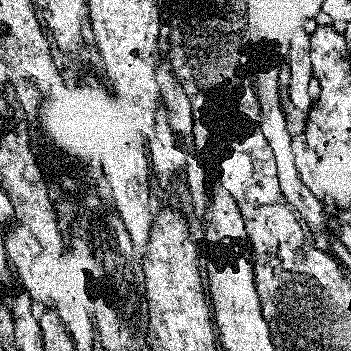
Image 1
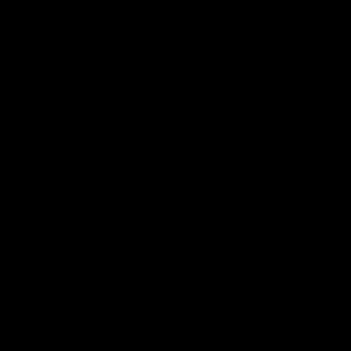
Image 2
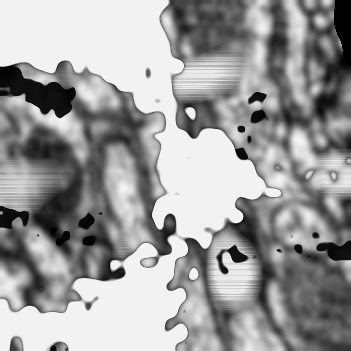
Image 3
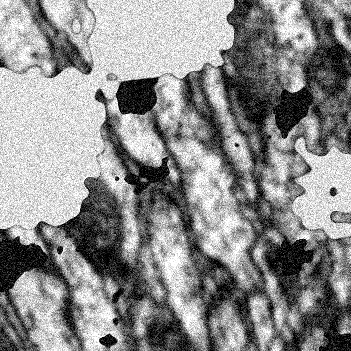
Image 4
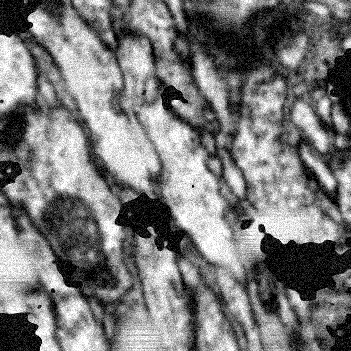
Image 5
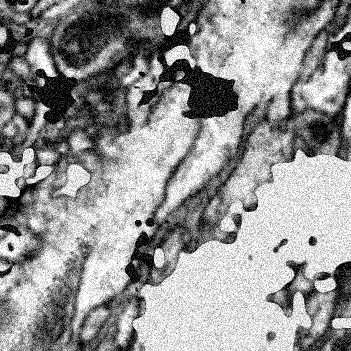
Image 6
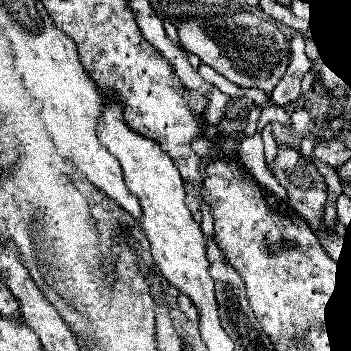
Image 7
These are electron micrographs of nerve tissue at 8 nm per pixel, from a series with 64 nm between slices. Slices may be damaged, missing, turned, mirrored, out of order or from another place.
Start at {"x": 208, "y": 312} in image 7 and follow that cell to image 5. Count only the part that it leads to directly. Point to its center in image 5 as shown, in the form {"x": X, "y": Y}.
{"x": 191, "y": 192}

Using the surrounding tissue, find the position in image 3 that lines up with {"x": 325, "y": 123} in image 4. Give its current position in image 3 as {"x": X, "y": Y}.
{"x": 287, "y": 87}

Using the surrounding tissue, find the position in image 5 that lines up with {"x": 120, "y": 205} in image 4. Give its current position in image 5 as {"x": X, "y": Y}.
{"x": 95, "y": 207}

